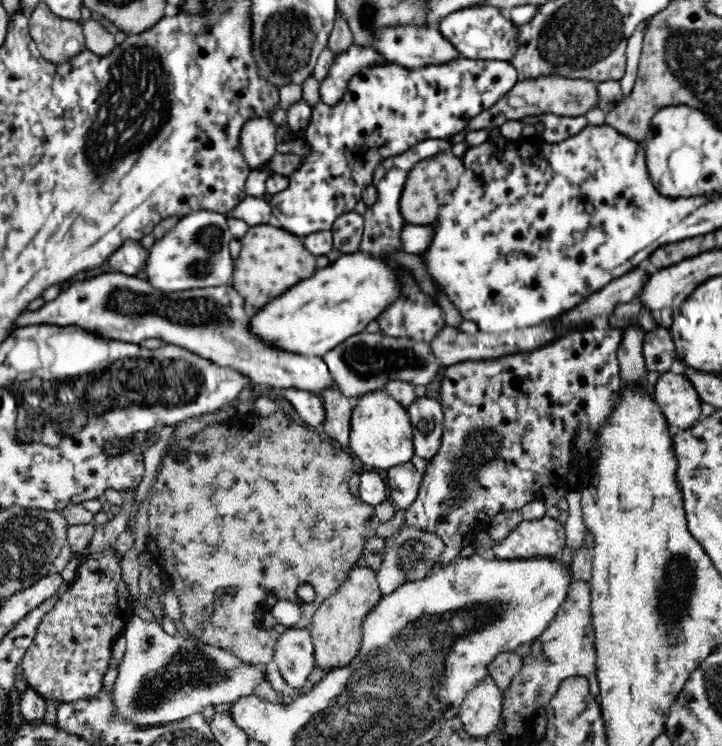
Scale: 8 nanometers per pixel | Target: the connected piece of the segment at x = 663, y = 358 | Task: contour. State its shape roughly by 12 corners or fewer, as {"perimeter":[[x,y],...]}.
{"perimeter":[[670,329],[644,335],[649,371],[665,373],[677,358]]}

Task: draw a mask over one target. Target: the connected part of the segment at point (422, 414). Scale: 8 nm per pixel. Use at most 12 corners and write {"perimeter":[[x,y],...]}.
{"perimeter":[[428,394],[407,406],[415,454],[428,462],[442,444],[442,405]]}

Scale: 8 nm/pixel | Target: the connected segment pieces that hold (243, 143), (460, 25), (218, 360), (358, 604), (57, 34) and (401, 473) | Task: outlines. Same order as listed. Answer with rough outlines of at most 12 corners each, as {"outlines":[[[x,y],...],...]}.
{"outlines":[[[270,118],[242,126],[238,145],[251,170],[277,153],[279,140]],[[496,7],[448,14],[439,32],[461,57],[511,63],[517,25]],[[140,276],[75,282],[11,328],[74,325],[160,339],[254,384],[338,387],[323,357],[248,329],[231,285],[218,310]],[[360,562],[308,626],[315,666],[361,651],[364,619],[382,597]],[[44,1],[28,17],[45,60],[83,52],[83,26]],[[410,460],[388,468],[396,509],[414,503],[422,478]]]}

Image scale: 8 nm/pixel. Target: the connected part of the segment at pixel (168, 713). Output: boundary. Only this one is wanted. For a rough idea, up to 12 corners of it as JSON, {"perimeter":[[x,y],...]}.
{"perimeter":[[133,613],[112,686],[142,728],[269,682],[226,649]]}

